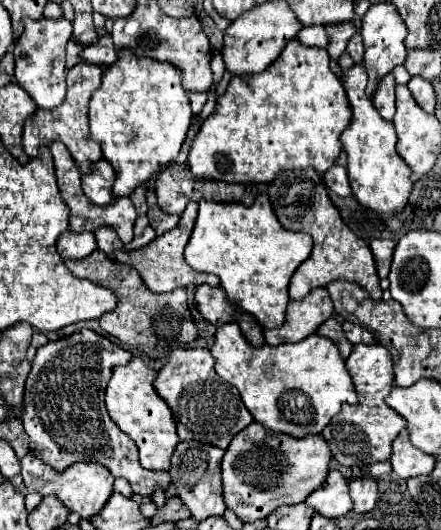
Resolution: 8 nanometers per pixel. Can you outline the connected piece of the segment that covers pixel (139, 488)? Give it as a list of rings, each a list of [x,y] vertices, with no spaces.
[[[85,329],[81,333],[73,333],[69,337],[49,341],[47,345],[37,349],[37,355],[33,359],[31,373],[27,377],[25,385],[25,399],[23,399],[23,425],[29,435],[31,453],[39,457],[43,463],[51,465],[57,471],[67,469],[75,461],[93,461],[111,471],[113,477],[125,477],[133,491],[141,497],[151,497],[155,489],[167,491],[171,485],[171,477],[167,471],[149,471],[139,465],[137,457],[137,445],[111,421],[107,407],[105,407],[105,389],[109,383],[109,377],[117,365],[127,365],[133,355],[119,345],[111,343],[107,337],[101,337],[99,333]]]

